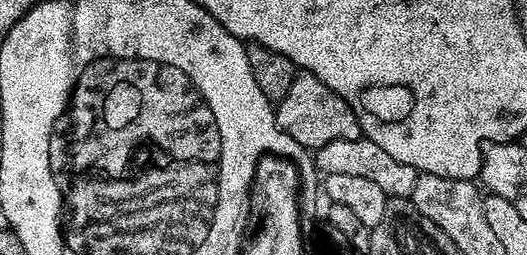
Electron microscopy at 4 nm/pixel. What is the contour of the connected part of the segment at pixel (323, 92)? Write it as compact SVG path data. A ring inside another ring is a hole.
M302 70L296 71L293 86L289 86L289 94L285 94L285 98L277 102L275 124L285 134L289 134L293 142L308 150L318 150L329 142L357 140L363 136L357 114L349 106L349 102L329 90L329 86L321 82L321 78Z

